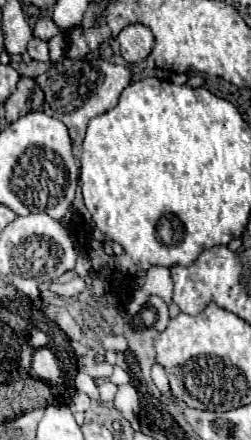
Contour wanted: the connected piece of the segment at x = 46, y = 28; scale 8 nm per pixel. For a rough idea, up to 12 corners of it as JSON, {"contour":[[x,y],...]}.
{"contour":[[40,18],[34,36],[48,42],[60,30],[50,18]]}

